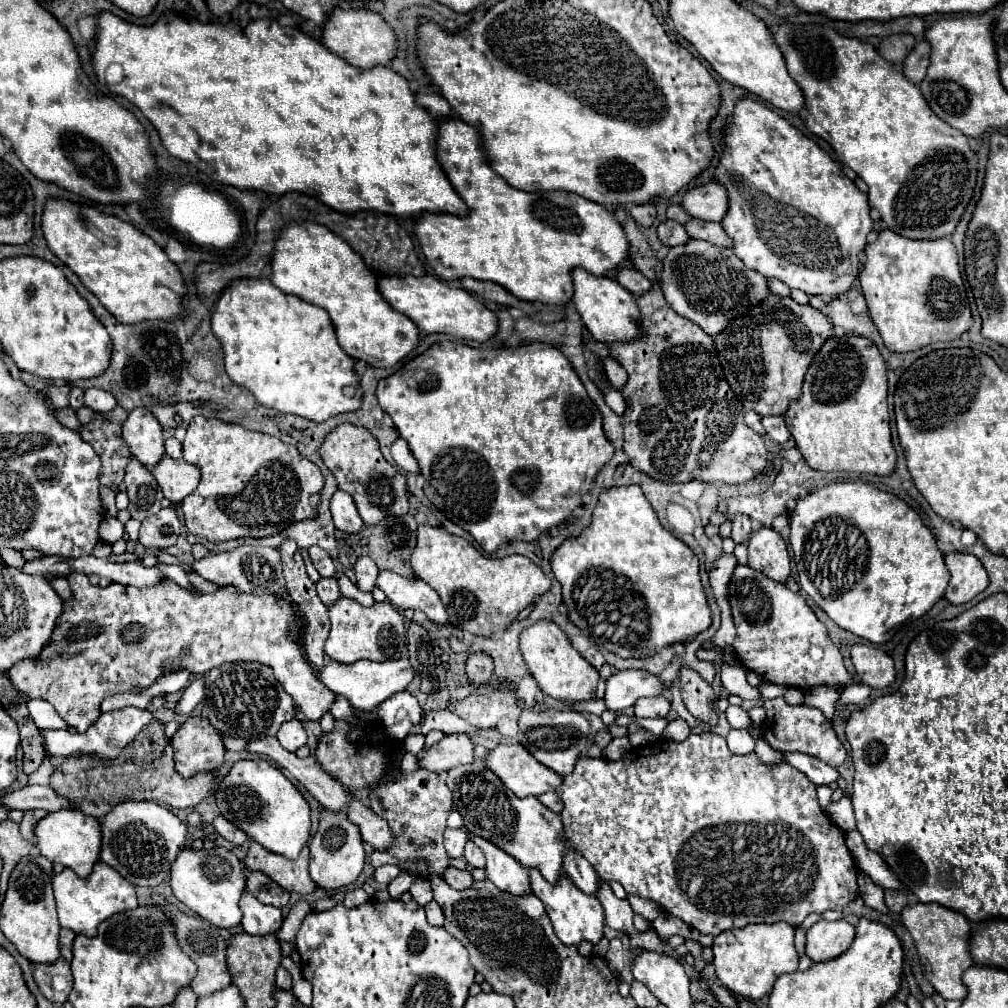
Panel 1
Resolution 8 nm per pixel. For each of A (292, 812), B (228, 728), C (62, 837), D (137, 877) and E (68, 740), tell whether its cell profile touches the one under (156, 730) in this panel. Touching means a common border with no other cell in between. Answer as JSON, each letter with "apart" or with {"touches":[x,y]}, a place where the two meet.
{"A":{"touches":[217,785]},"B":"apart","C":{"touches":[86,814]},"D":{"touches":[136,801]},"E":{"touches":[118,755]}}

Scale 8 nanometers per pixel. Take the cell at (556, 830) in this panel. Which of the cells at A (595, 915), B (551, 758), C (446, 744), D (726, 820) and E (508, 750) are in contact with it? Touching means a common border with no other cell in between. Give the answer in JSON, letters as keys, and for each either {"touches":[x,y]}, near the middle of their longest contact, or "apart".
{"A":{"touches":[545,878]},"B":"apart","C":{"touches":[461,764]},"D":{"touches":[563,826]},"E":{"touches":[506,785]}}

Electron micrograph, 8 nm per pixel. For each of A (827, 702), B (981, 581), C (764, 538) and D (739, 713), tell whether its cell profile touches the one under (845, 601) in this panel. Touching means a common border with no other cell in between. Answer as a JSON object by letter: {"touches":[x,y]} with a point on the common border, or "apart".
{"A":"apart","B":{"touches":[949,575]},"C":{"touches":[791,558]},"D":"apart"}

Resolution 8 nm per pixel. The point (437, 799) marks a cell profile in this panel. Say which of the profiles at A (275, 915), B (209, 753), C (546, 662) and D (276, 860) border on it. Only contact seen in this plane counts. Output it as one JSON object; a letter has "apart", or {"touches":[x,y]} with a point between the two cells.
{"A":"apart","B":"apart","C":"apart","D":"apart"}

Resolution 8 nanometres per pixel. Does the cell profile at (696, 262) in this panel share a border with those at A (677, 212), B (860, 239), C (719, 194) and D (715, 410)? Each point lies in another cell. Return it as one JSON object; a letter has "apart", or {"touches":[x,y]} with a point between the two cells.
{"A":"apart","B":{"touches":[746,265]},"C":"apart","D":{"touches":[681,314]}}

